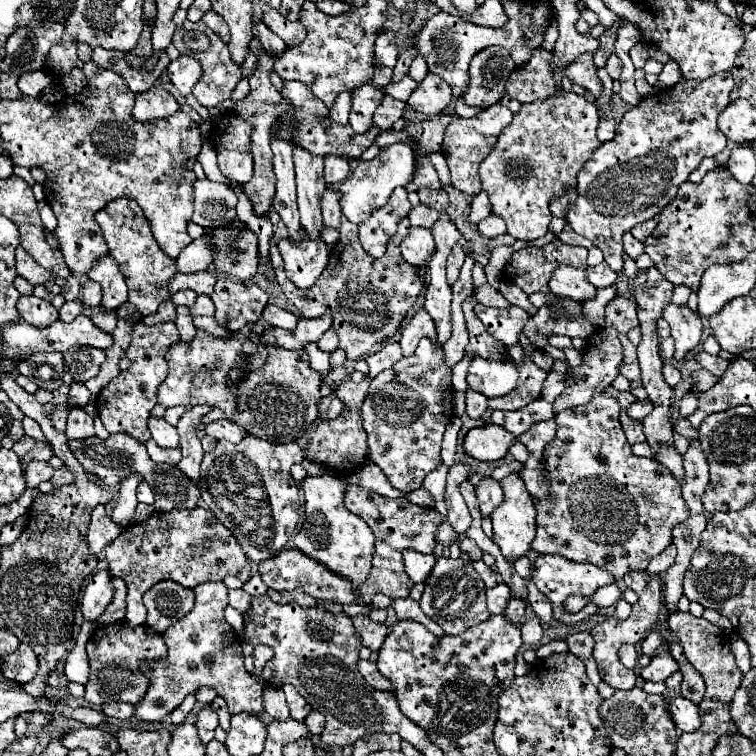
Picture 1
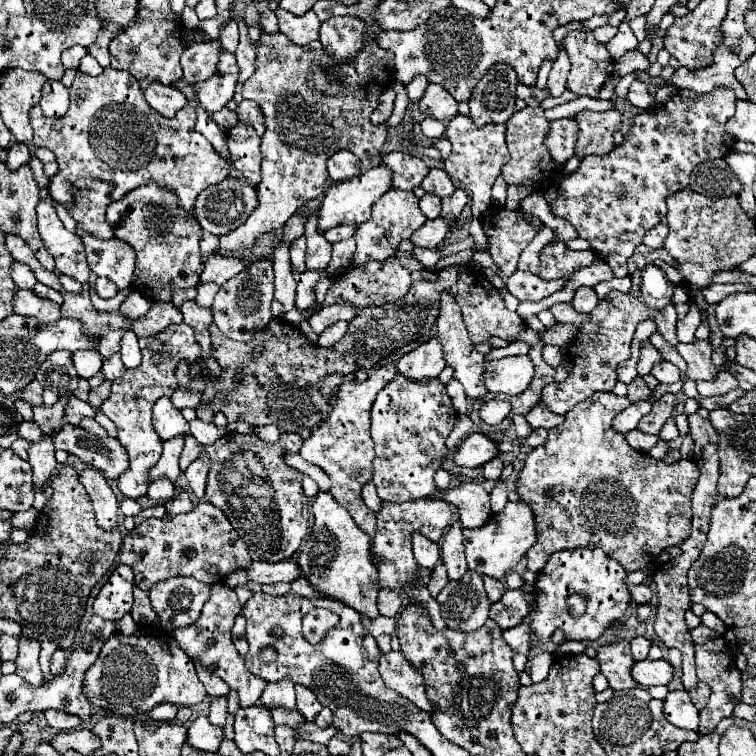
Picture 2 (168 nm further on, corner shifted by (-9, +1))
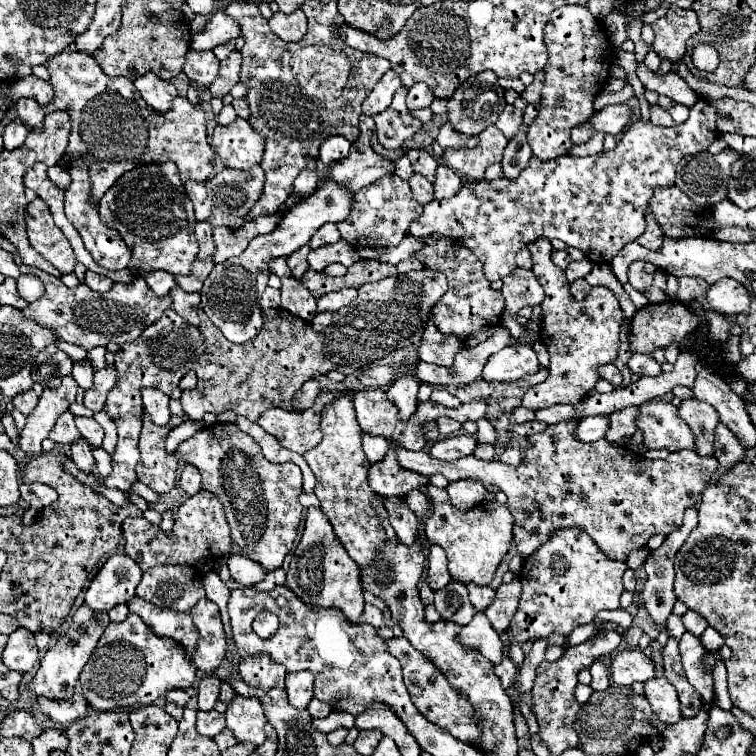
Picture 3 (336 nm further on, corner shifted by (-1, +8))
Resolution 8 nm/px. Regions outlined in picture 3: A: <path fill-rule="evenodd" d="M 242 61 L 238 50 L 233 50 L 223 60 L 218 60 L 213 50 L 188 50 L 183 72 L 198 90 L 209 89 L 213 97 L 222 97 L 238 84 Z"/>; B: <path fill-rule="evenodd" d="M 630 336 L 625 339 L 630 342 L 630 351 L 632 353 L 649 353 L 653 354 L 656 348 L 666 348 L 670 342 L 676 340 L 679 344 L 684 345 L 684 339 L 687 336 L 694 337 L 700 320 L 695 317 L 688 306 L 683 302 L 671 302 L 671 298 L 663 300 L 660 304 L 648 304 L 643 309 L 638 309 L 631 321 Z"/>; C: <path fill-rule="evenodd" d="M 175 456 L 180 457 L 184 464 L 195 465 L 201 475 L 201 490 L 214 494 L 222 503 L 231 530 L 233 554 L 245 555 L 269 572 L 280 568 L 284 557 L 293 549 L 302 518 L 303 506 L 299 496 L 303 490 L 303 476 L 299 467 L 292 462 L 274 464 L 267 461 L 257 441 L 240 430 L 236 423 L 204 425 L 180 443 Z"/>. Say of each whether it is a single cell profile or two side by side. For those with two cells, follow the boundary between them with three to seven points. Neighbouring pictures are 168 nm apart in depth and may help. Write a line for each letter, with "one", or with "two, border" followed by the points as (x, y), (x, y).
A: two, border (220, 60), (217, 76), (209, 85), (209, 89)
B: one
C: one

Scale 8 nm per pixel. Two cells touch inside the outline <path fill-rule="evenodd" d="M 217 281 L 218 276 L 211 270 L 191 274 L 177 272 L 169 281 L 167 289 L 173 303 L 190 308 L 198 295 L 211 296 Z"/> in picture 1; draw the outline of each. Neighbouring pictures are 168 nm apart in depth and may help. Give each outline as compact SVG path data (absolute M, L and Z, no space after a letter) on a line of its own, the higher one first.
M211 270L191 274L177 272L169 281L167 289L170 296L175 295L176 291L187 289L195 291L198 295L211 296L217 281L218 276Z
M187 289L182 291L176 291L175 295L170 296L170 299L172 299L173 303L175 303L177 306L190 308L196 302L197 296L198 293Z

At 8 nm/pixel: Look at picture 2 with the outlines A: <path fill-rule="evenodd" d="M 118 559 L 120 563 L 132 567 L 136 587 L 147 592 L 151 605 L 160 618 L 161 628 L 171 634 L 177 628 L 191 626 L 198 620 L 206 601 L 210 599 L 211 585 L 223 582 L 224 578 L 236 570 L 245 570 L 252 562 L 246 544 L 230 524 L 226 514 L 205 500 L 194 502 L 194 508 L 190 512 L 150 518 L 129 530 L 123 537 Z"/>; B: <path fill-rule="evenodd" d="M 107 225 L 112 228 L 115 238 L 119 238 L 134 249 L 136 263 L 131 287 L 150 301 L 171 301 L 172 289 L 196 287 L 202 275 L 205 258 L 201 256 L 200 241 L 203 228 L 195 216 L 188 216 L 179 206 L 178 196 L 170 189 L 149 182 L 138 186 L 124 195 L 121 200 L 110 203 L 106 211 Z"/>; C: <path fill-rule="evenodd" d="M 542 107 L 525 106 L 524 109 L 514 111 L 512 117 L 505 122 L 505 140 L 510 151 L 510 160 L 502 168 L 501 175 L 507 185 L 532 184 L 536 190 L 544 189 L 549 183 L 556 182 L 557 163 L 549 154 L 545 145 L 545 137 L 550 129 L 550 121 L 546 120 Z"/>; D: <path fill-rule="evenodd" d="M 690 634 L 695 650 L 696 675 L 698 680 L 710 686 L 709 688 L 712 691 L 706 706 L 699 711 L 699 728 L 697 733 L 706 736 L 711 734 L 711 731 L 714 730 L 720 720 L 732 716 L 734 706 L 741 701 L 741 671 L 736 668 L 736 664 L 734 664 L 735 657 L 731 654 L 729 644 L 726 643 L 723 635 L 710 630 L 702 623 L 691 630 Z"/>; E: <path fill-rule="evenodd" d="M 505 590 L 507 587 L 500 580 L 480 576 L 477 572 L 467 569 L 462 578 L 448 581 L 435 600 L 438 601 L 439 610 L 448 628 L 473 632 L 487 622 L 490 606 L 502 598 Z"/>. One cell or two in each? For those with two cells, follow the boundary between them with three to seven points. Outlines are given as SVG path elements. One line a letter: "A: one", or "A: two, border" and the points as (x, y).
A: two, border (210, 585), (191, 576), (173, 576), (158, 581), (147, 592)
B: one
C: one
D: one
E: two, border (482, 576), (481, 580), (485, 596), (491, 604)

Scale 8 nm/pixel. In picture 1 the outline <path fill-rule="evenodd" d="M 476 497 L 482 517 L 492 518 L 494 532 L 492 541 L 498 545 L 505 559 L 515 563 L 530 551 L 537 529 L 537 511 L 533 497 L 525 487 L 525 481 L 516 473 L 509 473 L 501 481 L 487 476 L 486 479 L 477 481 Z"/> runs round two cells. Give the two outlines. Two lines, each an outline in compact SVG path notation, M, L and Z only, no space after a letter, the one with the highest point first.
M509 473L499 481L504 498L502 505L497 507L492 516L492 529L494 532L492 541L498 545L505 559L515 563L517 559L523 558L530 551L537 529L537 511L534 506L533 497L525 487L525 481L516 473Z
M487 476L486 479L477 481L476 497L481 516L492 518L495 509L502 505L504 495L499 482Z

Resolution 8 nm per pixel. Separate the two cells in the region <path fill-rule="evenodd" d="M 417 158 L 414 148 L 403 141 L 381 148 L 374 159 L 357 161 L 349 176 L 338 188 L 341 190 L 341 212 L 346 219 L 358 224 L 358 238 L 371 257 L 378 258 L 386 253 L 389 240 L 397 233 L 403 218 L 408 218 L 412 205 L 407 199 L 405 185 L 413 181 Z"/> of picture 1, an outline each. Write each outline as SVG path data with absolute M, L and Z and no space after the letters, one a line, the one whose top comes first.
M403 141L381 148L374 159L357 161L349 176L338 186L342 193L340 199L342 215L355 224L369 219L370 215L377 211L377 208L386 205L396 187L405 187L410 181L413 181L417 163L414 148Z
M396 187L389 201L377 208L366 221L358 223L358 238L371 257L378 258L386 253L389 240L397 233L403 218L408 218L412 205L407 199L405 187Z

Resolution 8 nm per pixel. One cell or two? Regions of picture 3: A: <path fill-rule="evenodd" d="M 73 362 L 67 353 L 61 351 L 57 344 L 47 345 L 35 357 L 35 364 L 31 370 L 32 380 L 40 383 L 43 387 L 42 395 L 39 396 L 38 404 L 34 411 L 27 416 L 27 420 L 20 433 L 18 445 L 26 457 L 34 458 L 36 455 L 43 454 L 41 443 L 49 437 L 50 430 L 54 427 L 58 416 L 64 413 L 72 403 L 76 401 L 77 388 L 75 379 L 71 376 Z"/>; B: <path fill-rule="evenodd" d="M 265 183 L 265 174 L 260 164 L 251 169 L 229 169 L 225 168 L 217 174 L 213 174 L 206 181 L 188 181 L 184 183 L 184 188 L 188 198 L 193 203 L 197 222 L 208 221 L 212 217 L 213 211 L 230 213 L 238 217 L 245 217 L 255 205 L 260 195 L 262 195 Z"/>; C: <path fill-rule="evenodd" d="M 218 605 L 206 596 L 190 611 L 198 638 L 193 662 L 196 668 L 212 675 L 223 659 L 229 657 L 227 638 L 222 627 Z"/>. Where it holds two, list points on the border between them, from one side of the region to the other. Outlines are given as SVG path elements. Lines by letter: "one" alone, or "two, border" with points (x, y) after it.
A: two, border (70, 376), (66, 376), (57, 387), (43, 388)
B: one
C: one

